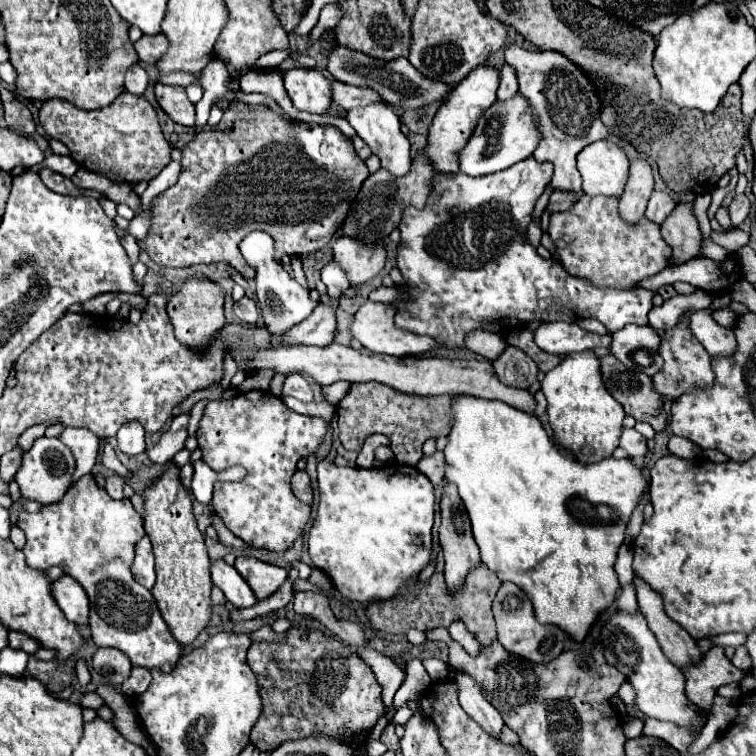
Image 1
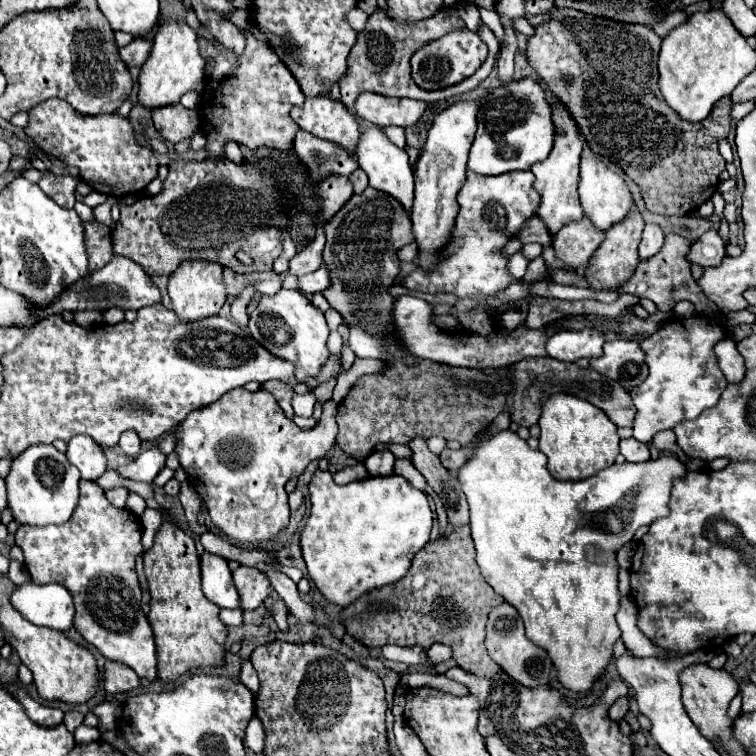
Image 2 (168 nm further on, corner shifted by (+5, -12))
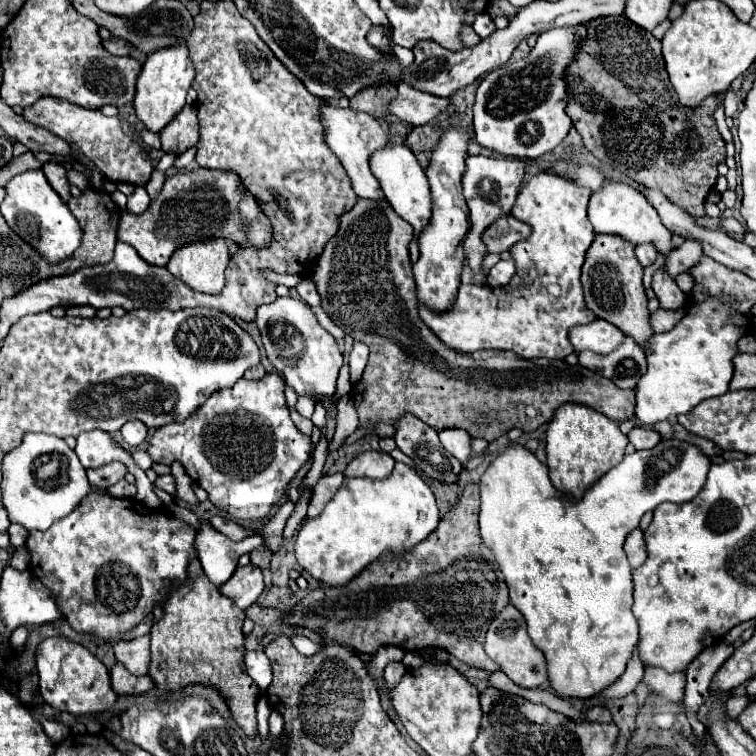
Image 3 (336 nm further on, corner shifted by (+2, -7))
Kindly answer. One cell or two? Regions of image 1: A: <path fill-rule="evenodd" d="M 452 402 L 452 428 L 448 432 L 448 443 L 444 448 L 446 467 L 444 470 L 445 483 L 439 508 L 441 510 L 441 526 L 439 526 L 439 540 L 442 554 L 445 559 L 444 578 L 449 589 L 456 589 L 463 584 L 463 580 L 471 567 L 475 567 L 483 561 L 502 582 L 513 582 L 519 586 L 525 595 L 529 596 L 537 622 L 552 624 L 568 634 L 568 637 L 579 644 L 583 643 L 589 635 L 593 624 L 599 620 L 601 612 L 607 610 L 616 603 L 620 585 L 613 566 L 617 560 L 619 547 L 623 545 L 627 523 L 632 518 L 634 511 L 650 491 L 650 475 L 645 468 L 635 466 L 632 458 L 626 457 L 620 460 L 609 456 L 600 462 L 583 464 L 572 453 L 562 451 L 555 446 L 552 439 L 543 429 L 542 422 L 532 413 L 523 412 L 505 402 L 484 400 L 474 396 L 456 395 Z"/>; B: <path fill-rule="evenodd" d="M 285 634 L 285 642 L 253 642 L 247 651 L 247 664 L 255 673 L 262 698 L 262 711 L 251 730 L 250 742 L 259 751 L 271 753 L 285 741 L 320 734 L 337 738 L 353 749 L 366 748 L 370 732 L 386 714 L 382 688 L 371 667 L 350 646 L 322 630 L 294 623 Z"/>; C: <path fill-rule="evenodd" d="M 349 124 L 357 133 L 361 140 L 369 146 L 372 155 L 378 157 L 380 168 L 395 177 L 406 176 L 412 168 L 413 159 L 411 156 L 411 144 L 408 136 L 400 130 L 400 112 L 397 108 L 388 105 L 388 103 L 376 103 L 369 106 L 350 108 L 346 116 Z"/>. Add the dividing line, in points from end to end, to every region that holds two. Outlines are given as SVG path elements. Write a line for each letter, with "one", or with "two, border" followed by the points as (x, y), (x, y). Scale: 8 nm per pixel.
A: two, border (445, 482), (451, 482), (456, 486), (471, 525), (480, 560)
B: one
C: one

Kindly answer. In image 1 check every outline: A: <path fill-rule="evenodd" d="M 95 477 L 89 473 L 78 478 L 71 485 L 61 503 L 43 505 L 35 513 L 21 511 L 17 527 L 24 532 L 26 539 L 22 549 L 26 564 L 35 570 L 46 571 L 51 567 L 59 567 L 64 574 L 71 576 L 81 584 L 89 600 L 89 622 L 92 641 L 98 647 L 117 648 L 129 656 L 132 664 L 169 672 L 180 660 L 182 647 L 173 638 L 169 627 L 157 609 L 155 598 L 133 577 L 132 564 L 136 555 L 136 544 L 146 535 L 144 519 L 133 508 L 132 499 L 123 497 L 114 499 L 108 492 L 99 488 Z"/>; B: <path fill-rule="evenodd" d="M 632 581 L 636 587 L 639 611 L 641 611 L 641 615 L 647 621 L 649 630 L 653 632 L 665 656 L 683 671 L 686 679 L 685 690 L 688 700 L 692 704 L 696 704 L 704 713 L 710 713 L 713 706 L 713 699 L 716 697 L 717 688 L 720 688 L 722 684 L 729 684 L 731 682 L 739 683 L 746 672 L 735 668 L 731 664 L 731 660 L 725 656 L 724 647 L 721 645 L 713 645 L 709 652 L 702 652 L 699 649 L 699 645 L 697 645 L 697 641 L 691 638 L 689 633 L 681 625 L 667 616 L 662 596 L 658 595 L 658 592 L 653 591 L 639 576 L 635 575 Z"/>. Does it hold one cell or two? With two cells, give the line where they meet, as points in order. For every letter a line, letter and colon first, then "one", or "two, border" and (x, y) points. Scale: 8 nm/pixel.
A: one
B: two, border (704, 653), (698, 663), (685, 666), (682, 669)

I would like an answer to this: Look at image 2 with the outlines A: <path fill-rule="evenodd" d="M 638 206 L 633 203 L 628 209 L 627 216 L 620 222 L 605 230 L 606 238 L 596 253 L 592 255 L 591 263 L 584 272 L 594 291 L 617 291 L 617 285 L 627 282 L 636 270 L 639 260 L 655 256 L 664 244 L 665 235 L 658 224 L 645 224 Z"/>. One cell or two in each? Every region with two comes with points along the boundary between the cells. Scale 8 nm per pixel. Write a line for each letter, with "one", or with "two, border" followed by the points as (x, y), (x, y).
A: two, border (645, 224), (638, 245), (639, 259)

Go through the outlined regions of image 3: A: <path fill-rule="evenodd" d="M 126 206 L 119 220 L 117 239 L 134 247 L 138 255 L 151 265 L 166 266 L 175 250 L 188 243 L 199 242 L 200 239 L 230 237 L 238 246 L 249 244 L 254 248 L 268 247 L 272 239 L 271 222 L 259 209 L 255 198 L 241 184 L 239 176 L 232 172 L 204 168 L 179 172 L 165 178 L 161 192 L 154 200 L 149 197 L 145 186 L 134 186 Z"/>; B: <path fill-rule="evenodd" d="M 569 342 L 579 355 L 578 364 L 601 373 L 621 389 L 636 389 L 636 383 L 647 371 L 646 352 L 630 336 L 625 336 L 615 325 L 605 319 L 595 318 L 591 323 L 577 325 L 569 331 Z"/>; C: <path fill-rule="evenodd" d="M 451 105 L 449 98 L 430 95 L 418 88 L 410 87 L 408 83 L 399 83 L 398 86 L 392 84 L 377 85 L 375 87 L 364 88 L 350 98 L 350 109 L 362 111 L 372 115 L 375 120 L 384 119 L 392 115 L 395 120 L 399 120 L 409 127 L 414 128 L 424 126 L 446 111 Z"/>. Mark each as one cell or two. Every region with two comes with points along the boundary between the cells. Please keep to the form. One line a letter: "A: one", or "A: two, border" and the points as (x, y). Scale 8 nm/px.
A: two, border (152, 200), (140, 214), (124, 210)
B: two, border (625, 336), (622, 342), (608, 353), (599, 353), (588, 349), (578, 353)
C: two, border (398, 86), (395, 97), (387, 105), (387, 110), (390, 114)

